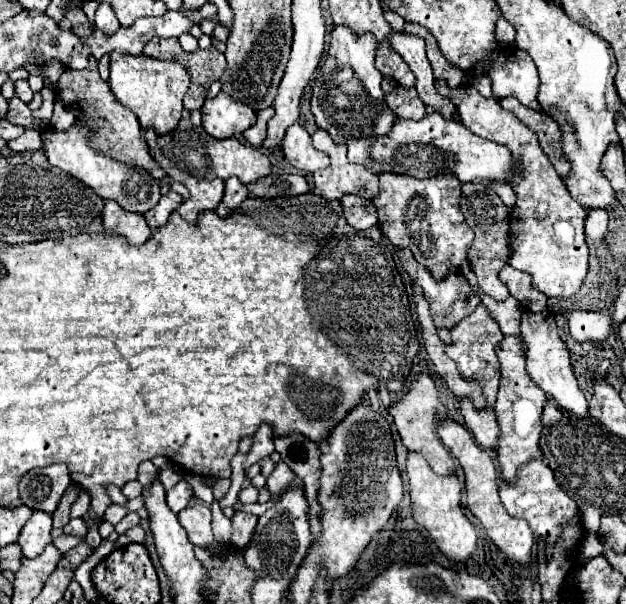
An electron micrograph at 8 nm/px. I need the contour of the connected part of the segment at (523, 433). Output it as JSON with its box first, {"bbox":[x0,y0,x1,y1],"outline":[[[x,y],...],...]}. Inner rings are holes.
{"bbox":[495,336,547,482],"outline":[[[505,336],[505,340],[501,340],[495,346],[495,354],[500,363],[501,375],[497,402],[495,402],[495,414],[499,418],[499,448],[495,448],[495,452],[497,452],[499,464],[501,464],[501,470],[503,470],[503,478],[507,482],[511,482],[511,480],[515,480],[517,468],[521,464],[541,456],[541,452],[539,452],[541,412],[543,412],[543,404],[545,404],[547,396],[527,376],[526,359],[521,340],[517,340],[515,336]]]}

